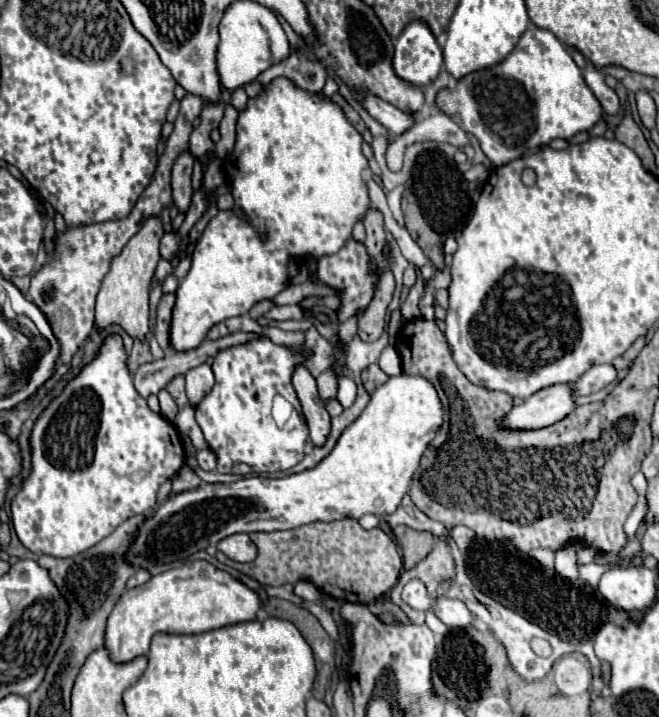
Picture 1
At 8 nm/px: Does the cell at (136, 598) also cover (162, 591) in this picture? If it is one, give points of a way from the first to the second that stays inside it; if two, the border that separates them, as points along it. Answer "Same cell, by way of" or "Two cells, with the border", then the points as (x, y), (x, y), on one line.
Same cell, by way of (149, 595)

